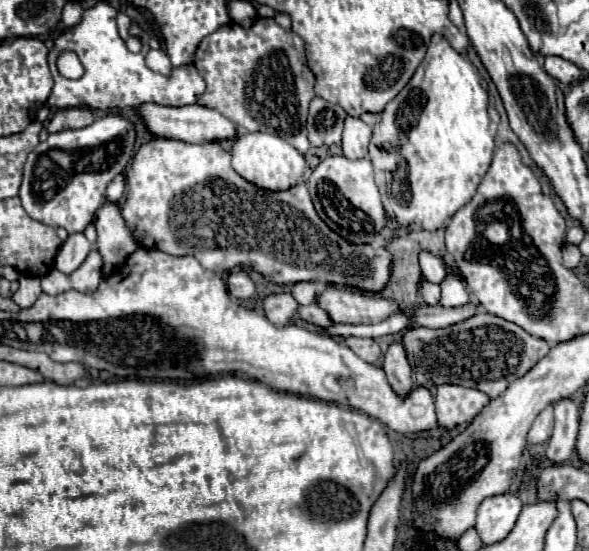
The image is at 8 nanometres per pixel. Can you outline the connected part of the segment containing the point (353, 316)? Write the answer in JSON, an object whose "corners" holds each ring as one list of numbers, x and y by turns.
{"corners":[[333,286,317,294,317,304,327,310,335,324,377,324,399,310,397,302,385,300,379,294,363,294,359,290]]}

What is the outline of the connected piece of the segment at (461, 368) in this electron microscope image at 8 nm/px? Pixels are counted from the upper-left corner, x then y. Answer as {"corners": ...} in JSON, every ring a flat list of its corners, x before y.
{"corners":[[477,312,447,328,413,328,403,334,403,344,411,366,437,386,459,384,477,388,489,398,501,396,511,382,525,376,525,372,529,372,551,348,545,340,531,336,521,326,489,312]]}

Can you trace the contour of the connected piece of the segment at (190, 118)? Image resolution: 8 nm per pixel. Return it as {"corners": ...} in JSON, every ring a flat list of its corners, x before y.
{"corners":[[141,104,139,112,151,130,151,134,161,138,173,138,183,140,189,144,201,144,211,140,227,140,237,136,237,128,231,120,221,116,217,110,209,110,201,104,189,104,189,106,161,106,161,104]]}

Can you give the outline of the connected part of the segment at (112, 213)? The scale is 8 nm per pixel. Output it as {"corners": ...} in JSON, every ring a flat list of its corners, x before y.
{"corners":[[103,202,103,206,95,212,93,224,99,236,97,250,103,256,103,272,109,276,123,266,131,252,137,250,137,242,131,238,117,202]]}

